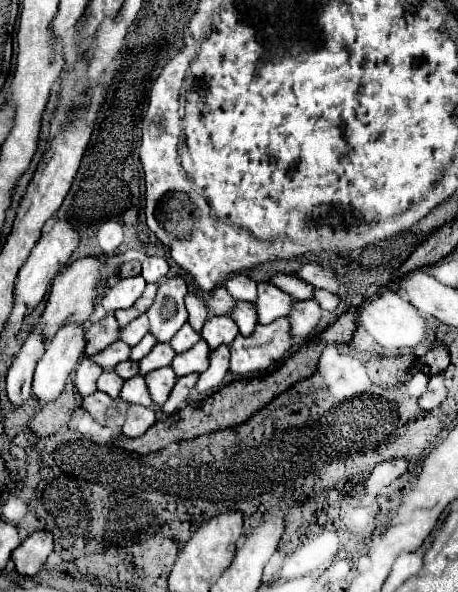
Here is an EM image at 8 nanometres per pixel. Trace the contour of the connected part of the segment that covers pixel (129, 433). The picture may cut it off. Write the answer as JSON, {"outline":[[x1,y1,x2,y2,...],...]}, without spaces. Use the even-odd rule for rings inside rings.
{"outline":[[130,405,126,423,124,423,124,427,122,427,122,433,124,433,124,437,134,439,134,437,144,435,154,423,156,423,156,417,154,417,154,411,152,411,150,407]]}

